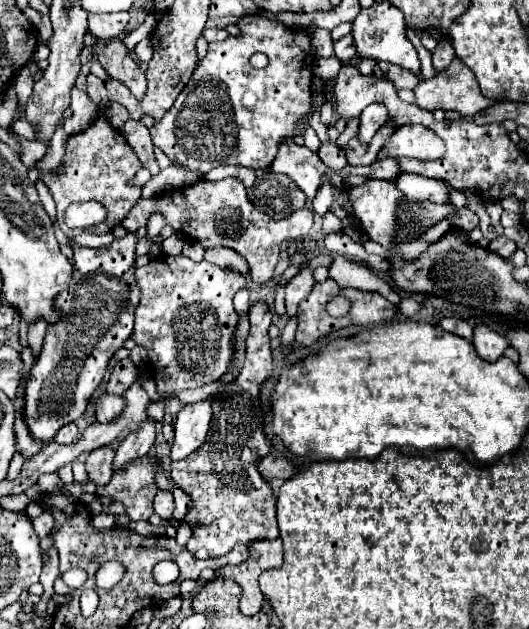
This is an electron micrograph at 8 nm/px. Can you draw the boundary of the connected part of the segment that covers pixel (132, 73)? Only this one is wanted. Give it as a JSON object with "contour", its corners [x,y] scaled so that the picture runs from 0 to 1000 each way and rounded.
{"contour":[[[227,60],[200,70],[200,76],[185,86],[185,99],[197,105],[208,124],[219,124],[238,134],[257,153],[257,159],[268,159],[276,146],[276,121],[261,105],[257,86],[246,83]]]}

